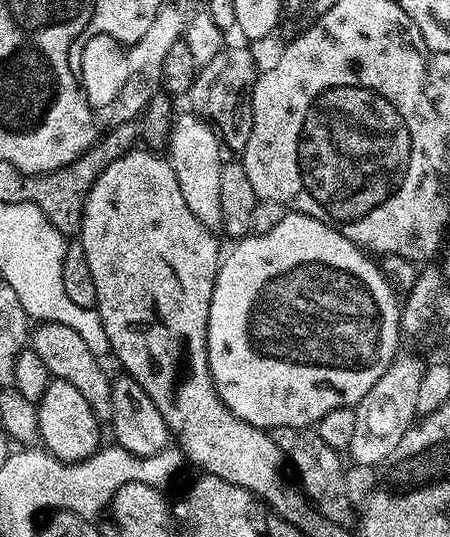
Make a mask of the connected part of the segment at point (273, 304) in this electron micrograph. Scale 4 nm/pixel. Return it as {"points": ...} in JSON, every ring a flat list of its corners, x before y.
{"points":[[287,213,280,225,268,229,268,233,253,233,245,239,239,239,233,244,230,256,221,260,218,276,214,282,212,305,208,309,208,329,206,330,206,360,210,366,210,377,220,401,240,421,248,421,248,425,256,425,263,429,275,427,293,427,295,429,310,429,317,425,332,409,354,407,380,381,388,365,399,354,400,340,400,299,399,296,384,281,379,264,363,248,358,247,348,237,344,237,336,229,316,221,310,215]]}

